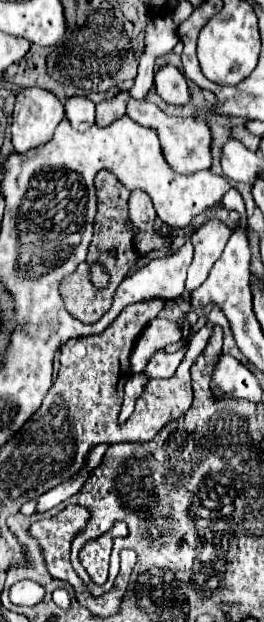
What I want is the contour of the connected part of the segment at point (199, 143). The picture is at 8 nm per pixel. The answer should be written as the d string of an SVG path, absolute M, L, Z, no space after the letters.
M193 85L190 91L192 95L192 100L188 103L190 104L190 108L188 108L190 114L186 112L182 116L166 116L156 104L152 104L148 100L130 98L126 104L126 114L132 120L140 122L142 126L152 126L158 130L166 162L170 162L170 168L176 168L178 172L194 172L194 168L210 168L212 166L212 130L200 116L210 106L207 105L201 88Z

